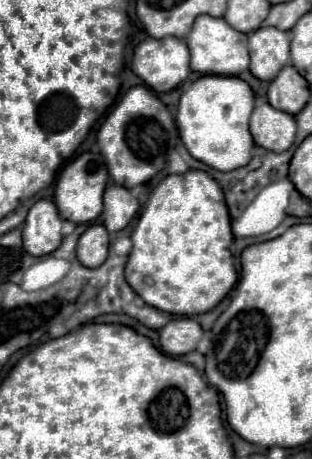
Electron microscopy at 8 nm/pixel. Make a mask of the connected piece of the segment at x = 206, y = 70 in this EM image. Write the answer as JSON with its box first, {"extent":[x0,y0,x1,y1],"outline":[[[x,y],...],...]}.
{"extent":[187,16,249,76],"outline":[[[199,16],[193,24],[193,30],[187,38],[187,46],[191,50],[191,70],[201,74],[219,74],[219,76],[237,76],[249,68],[247,54],[247,34],[231,28],[225,18]]]}

